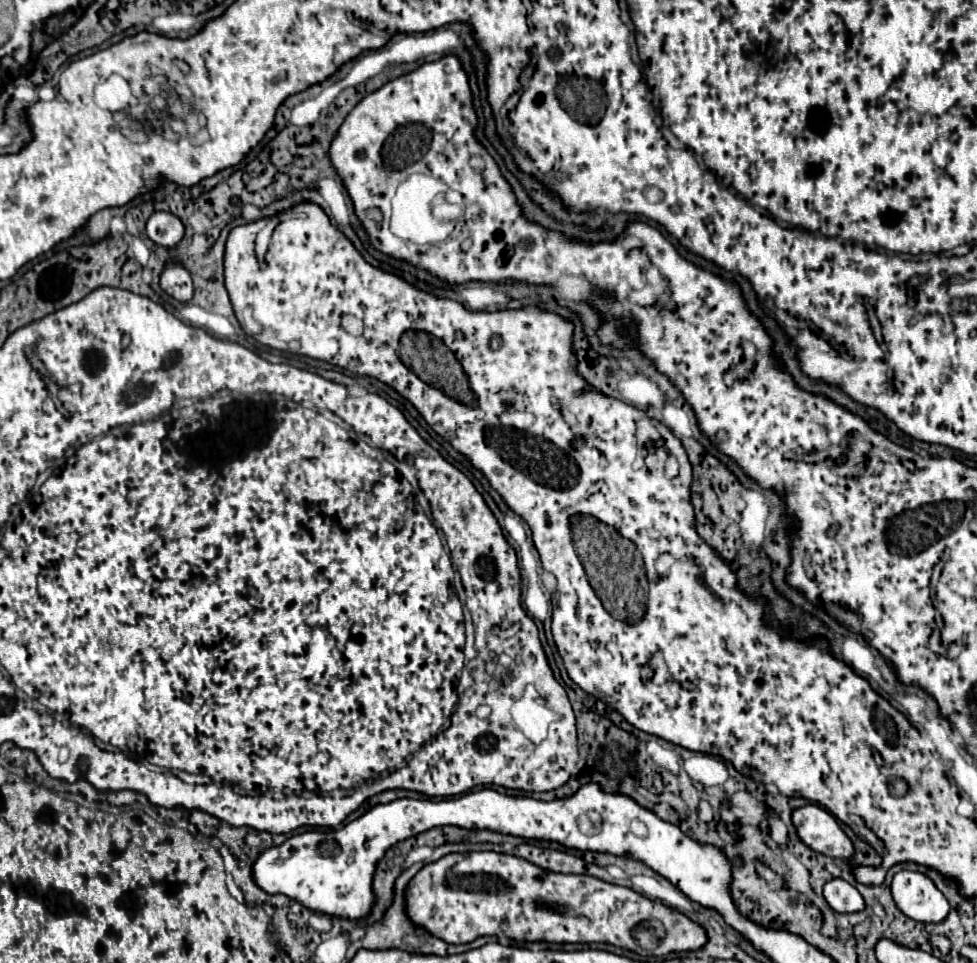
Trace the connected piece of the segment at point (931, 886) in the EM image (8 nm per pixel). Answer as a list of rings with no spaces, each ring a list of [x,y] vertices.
[[[896,874],[894,880],[892,880],[892,898],[896,902],[896,888],[910,888],[910,894],[902,894],[902,900],[900,900],[900,910],[916,920],[916,922],[942,922],[946,916],[948,916],[948,910],[950,910],[950,904],[946,900],[946,896],[936,888],[936,884],[926,878],[924,874]]]

